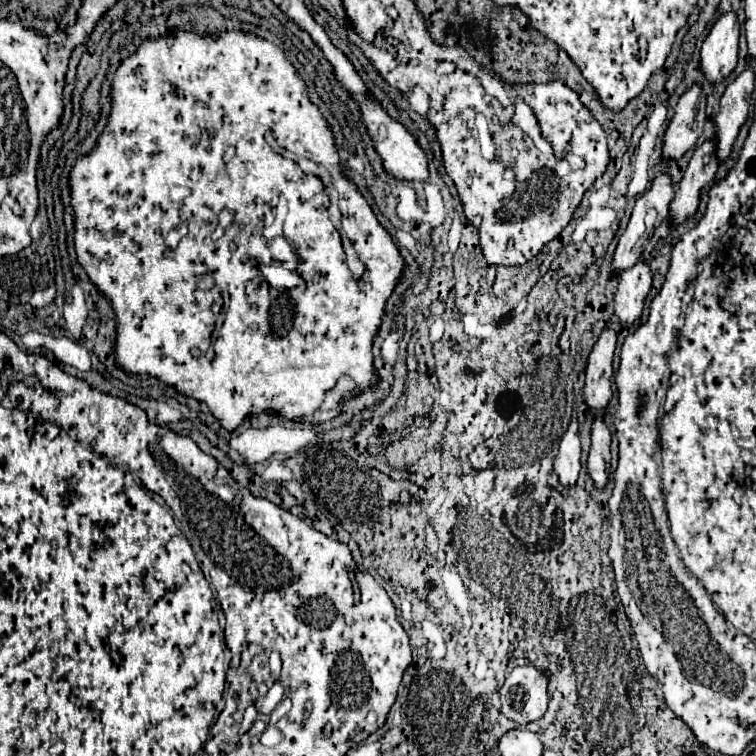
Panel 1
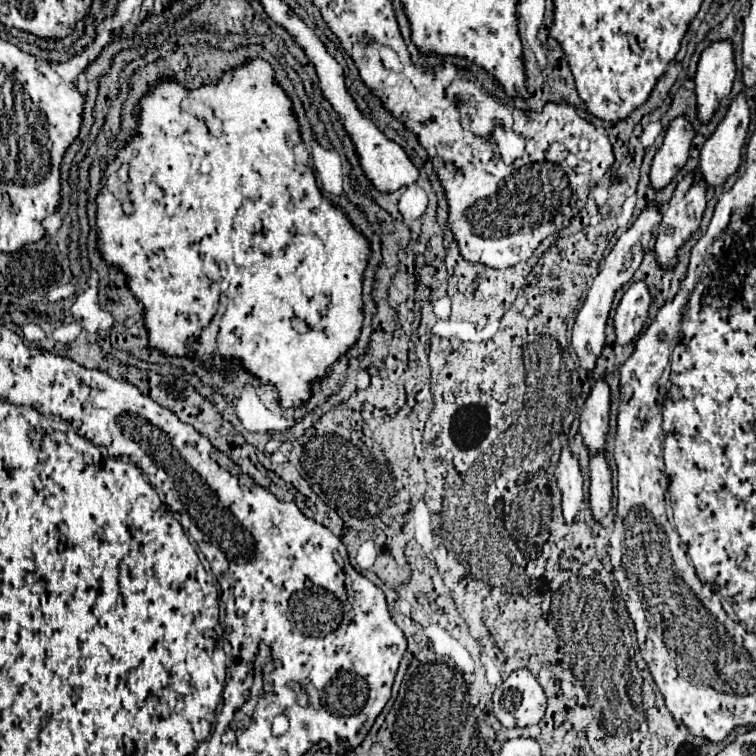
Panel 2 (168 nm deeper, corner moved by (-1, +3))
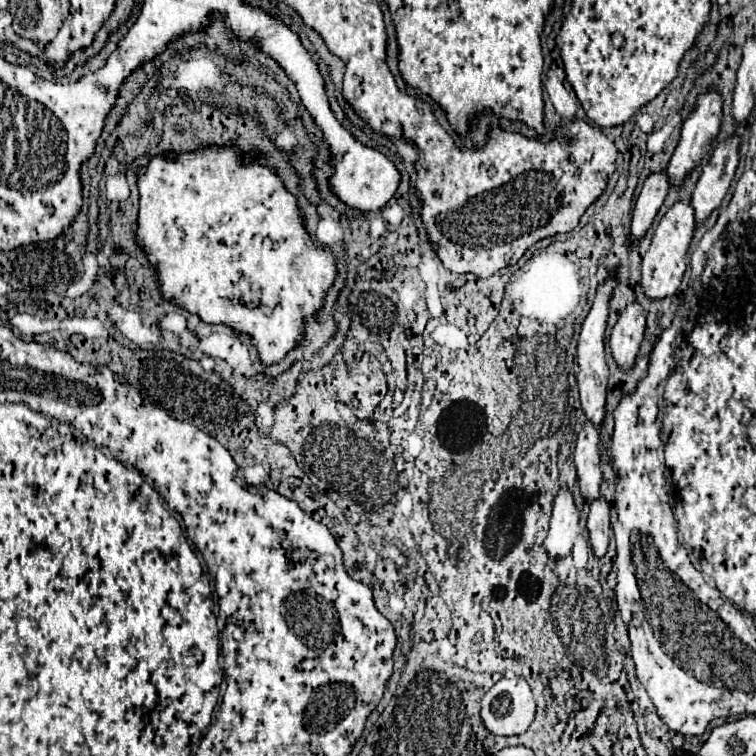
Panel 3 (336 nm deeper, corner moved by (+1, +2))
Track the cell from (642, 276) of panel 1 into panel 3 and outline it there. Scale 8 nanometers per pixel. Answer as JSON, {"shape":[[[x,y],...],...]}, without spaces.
{"shape":[[[638,303],[628,305],[624,313],[620,313],[620,319],[610,335],[610,351],[622,371],[630,371],[634,367],[634,359],[644,339],[644,327],[646,315]]]}

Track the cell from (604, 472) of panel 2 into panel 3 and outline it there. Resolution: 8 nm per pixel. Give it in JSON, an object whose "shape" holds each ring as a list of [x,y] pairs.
{"shape":[[[600,497],[588,505],[588,541],[594,557],[604,557],[610,541],[610,507]]]}

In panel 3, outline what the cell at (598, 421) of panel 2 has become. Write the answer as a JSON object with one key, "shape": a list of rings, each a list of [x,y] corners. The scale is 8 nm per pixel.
{"shape":[[[584,423],[574,449],[574,467],[578,475],[578,487],[586,503],[592,503],[594,499],[600,497],[598,487],[602,481],[602,473],[600,473],[598,435],[600,433],[590,423]]]}

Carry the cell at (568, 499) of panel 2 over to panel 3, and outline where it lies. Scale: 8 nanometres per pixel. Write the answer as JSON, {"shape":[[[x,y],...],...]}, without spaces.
{"shape":[[[560,491],[554,503],[552,521],[544,539],[544,549],[552,561],[560,561],[572,553],[574,539],[580,535],[578,509],[568,491]]]}

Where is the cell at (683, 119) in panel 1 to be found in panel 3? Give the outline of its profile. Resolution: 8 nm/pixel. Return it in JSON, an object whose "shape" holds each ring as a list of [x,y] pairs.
{"shape":[[[664,171],[654,173],[644,181],[642,193],[640,193],[640,197],[636,201],[636,207],[634,207],[632,227],[630,227],[630,233],[628,233],[628,239],[630,239],[632,245],[636,245],[646,235],[646,231],[650,229],[658,209],[662,207],[662,203],[666,199],[668,189],[670,189],[670,185],[668,185],[668,179],[666,179]]]}

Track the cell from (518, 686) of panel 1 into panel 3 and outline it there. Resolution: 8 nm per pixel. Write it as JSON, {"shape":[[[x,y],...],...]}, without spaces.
{"shape":[[[522,677],[496,681],[480,701],[480,717],[492,735],[522,735],[534,721],[536,701]]]}

